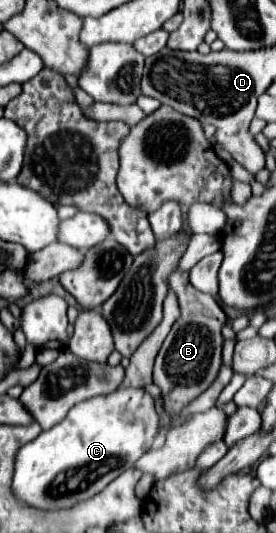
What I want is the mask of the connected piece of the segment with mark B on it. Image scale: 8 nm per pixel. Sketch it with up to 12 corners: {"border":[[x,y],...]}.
{"border":[[170,275],[180,317],[154,361],[154,383],[176,417],[222,365],[226,313]]}

